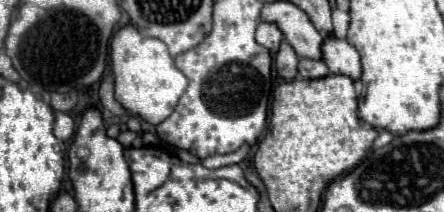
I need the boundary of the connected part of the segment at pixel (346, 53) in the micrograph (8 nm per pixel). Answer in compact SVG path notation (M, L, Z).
M328 35L322 43L322 53L324 53L324 63L328 65L330 73L348 75L352 81L360 79L360 73L362 73L360 55L346 39Z

